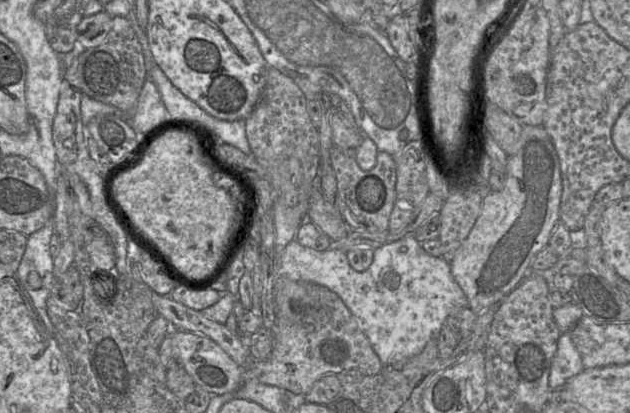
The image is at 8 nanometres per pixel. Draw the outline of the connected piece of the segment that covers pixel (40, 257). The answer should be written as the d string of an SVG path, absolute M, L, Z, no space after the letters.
M52 216L43 228L27 237L26 249L16 276L28 293L39 317L55 338L60 333L47 313L47 299L51 295L54 280L54 258L49 248L53 233L55 227Z

